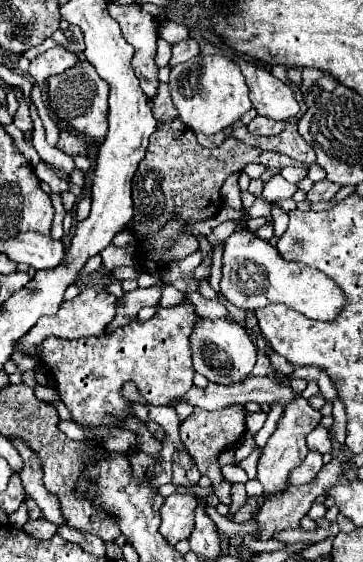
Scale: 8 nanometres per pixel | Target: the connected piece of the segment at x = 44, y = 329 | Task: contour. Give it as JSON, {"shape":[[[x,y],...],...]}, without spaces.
{"shape":[[[99,287],[83,289],[75,299],[63,301],[59,305],[59,311],[53,317],[43,317],[37,321],[37,325],[17,343],[19,351],[25,351],[33,357],[37,357],[37,347],[47,337],[61,337],[61,339],[79,339],[79,337],[91,337],[91,335],[103,335],[107,325],[115,317],[115,295],[107,293]]]}

